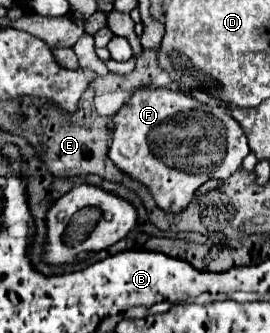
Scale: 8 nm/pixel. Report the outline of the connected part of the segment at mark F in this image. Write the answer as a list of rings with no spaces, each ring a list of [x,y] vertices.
[[[138,88],[132,98],[114,114],[112,122],[114,126],[108,158],[120,172],[144,184],[160,210],[172,214],[182,212],[192,202],[192,196],[204,182],[212,178],[224,180],[232,176],[250,152],[244,130],[222,106],[218,106],[216,102],[200,102],[184,92],[172,92],[166,88]]]

